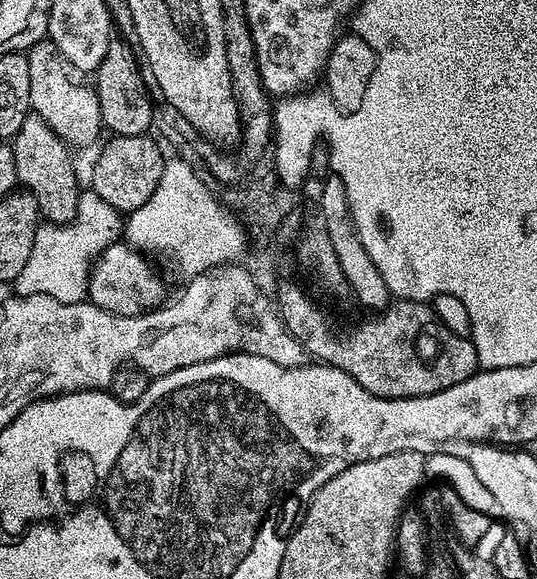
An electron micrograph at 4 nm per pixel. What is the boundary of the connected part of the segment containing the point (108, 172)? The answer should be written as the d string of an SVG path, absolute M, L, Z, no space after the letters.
M147 134L115 136L103 146L95 158L95 171L91 174L90 189L115 210L130 212L141 208L149 196L159 187L163 175L165 157L157 143Z

